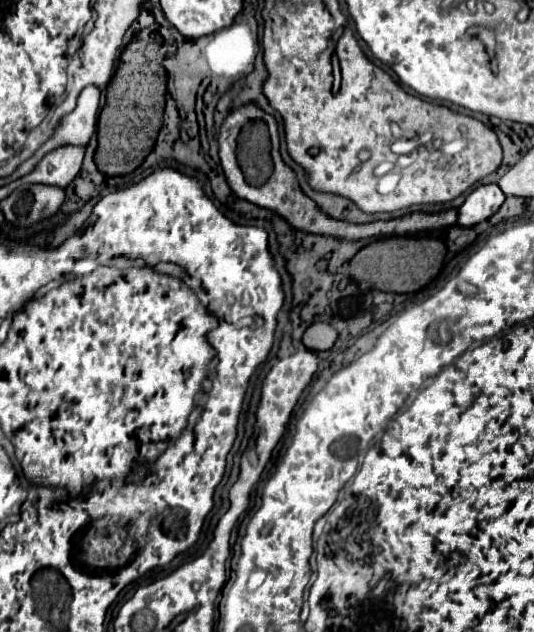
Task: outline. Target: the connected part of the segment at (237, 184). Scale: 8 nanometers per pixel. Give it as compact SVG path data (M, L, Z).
M253 103L243 105L241 109L231 111L231 113L227 115L227 119L223 121L221 131L219 131L219 139L217 139L217 141L219 141L219 159L221 159L221 167L223 167L223 173L225 173L225 177L227 177L227 183L229 183L229 187L231 187L231 191L233 191L239 199L245 199L245 201L249 201L249 203L253 203L253 205L257 205L257 207L263 207L263 209L269 209L269 211L277 213L277 215L283 217L295 231L305 231L305 233L315 233L315 235L327 235L327 237L329 237L329 223L345 223L345 221L335 221L335 219L327 217L309 197L303 195L303 191L299 189L299 183L297 183L297 179L295 179L295 173L293 173L293 171L283 163L283 159L281 159L279 147L277 147L275 153L273 153L275 171L273 171L273 175L269 177L269 181L267 181L265 185L261 185L261 187L251 187L251 185L245 183L243 173L241 173L241 169L239 169L239 165L237 165L235 153L237 135L239 135L239 131L243 129L243 117L259 117L259 119L265 119L265 123L269 123L269 125L275 123L275 119L273 119L271 115L261 113Z

